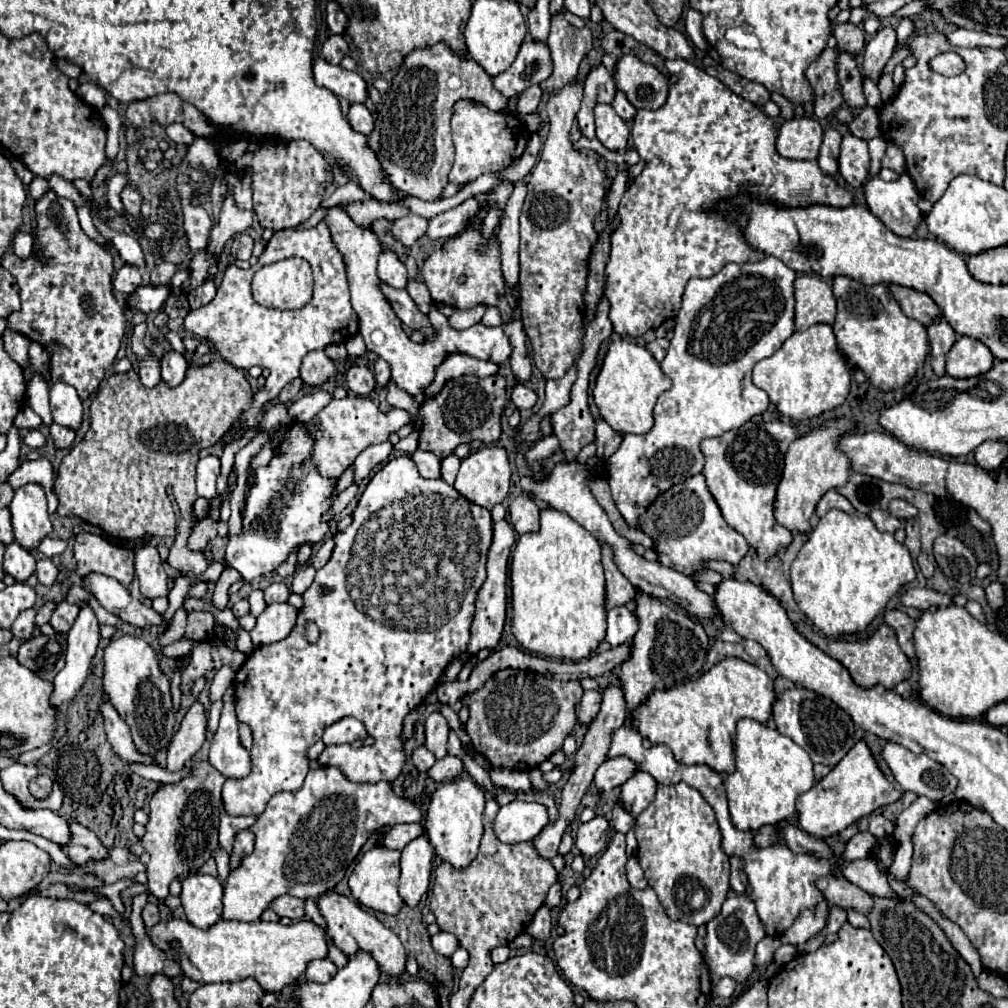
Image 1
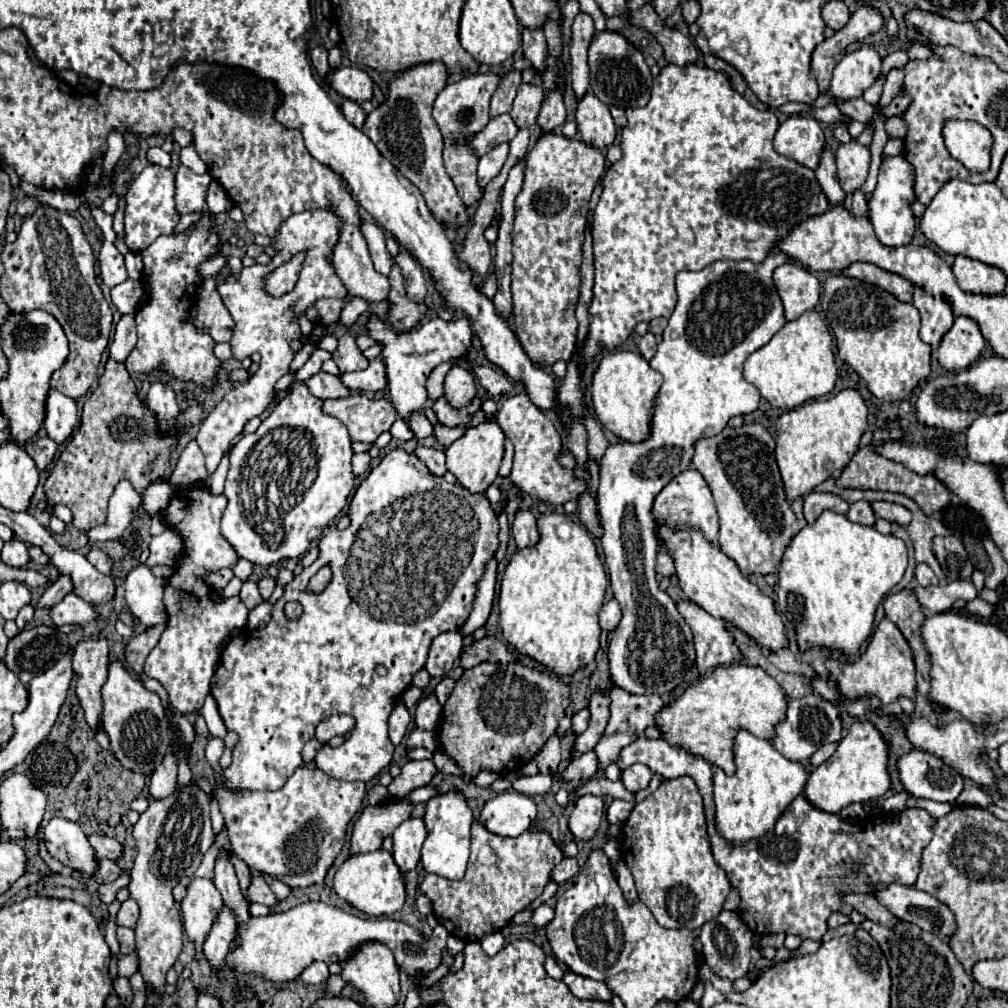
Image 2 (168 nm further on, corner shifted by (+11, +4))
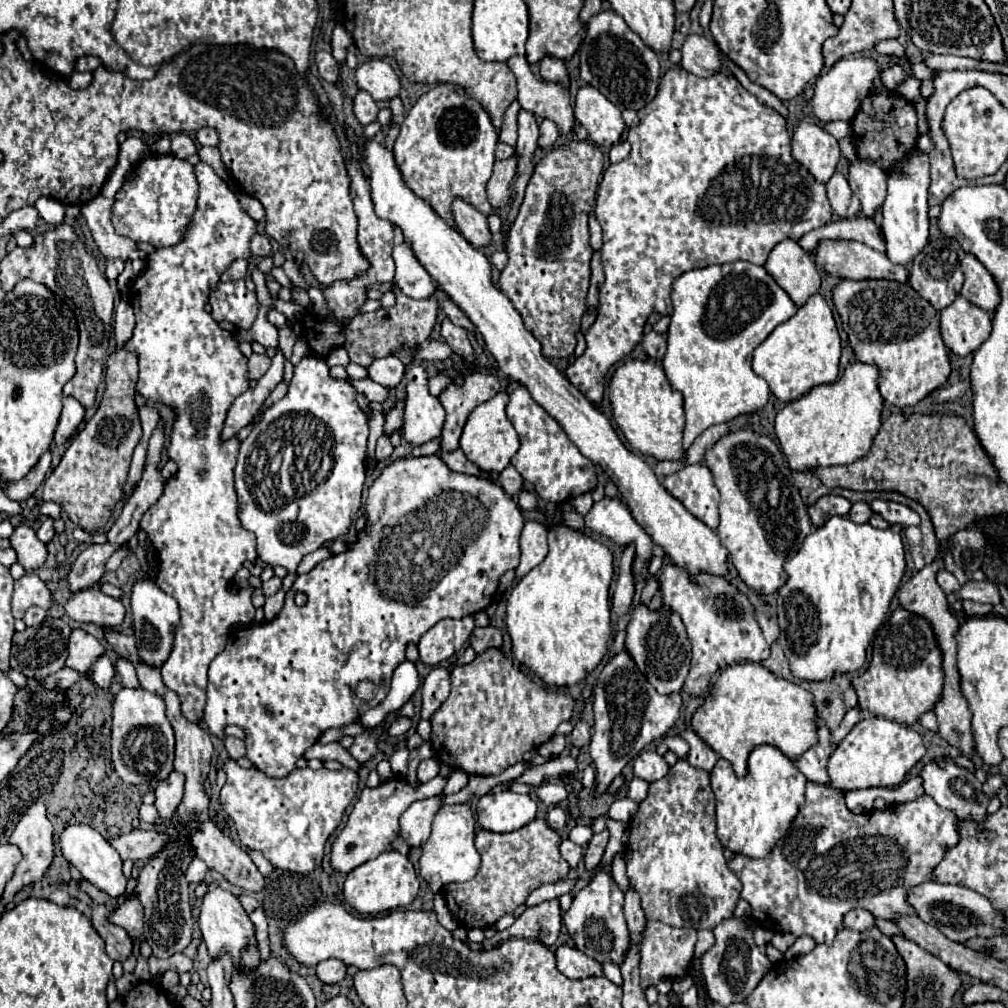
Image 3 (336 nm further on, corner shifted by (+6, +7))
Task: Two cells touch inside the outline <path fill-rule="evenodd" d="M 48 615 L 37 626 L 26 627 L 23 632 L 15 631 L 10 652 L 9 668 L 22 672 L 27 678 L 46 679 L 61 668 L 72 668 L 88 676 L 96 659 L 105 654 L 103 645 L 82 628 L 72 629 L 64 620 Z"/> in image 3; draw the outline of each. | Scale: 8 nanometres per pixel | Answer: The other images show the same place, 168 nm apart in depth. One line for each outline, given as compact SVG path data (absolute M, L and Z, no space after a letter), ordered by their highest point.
M48 615L37 626L26 627L23 632L15 631L10 652L9 668L22 672L27 678L46 679L65 667L68 657L67 644L73 630L64 620Z
M74 628L68 639L68 657L65 667L72 668L83 676L88 676L90 667L93 667L96 659L101 654L105 654L104 649L93 635L88 634L82 628Z

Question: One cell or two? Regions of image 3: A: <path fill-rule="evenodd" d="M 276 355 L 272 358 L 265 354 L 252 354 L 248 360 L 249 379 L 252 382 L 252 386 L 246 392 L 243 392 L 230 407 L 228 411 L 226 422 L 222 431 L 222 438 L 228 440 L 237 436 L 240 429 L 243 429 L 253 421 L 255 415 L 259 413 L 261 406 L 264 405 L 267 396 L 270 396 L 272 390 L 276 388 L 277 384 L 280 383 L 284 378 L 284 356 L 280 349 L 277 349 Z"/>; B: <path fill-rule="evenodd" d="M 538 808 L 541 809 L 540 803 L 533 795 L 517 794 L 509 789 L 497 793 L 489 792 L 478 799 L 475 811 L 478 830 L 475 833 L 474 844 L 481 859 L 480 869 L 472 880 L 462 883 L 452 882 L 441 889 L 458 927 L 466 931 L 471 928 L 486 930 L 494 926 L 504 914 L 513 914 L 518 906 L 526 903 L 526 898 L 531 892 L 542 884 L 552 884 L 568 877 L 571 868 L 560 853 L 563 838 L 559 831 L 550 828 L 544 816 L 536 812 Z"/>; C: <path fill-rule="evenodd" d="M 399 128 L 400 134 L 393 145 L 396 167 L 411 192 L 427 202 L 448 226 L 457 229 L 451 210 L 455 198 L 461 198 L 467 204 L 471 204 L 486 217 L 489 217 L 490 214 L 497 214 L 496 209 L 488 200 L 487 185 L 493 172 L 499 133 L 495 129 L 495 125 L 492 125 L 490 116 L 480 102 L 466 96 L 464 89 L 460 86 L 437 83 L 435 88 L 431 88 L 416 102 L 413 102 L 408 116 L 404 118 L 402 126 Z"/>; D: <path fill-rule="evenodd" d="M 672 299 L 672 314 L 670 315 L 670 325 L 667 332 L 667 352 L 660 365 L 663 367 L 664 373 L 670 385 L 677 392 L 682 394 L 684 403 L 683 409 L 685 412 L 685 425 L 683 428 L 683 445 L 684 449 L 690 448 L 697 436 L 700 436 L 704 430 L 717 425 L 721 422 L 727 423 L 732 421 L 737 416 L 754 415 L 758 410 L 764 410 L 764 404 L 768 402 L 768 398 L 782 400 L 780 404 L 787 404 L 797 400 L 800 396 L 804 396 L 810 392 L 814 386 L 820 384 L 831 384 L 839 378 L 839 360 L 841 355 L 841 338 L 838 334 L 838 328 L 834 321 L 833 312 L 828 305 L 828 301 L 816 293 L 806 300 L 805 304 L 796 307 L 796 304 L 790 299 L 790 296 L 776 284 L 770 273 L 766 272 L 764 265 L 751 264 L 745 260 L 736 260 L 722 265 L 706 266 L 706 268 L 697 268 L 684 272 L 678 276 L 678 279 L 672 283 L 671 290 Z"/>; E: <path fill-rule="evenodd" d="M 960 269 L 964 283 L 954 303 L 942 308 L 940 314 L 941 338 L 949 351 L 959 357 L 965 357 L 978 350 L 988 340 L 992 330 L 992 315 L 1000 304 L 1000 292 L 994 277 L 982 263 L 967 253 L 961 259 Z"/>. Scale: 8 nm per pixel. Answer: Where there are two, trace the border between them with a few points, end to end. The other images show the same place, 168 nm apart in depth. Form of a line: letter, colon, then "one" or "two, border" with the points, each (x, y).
A: two, border (271, 358), (270, 365), (265, 372), (252, 382)
B: two, border (539, 815), (518, 829), (503, 833), (478, 828)
C: one
D: two, border (798, 307), (788, 319), (782, 321), (752, 352), (751, 367), (767, 383), (772, 397)
E: two, border (959, 295), (975, 305), (991, 315)

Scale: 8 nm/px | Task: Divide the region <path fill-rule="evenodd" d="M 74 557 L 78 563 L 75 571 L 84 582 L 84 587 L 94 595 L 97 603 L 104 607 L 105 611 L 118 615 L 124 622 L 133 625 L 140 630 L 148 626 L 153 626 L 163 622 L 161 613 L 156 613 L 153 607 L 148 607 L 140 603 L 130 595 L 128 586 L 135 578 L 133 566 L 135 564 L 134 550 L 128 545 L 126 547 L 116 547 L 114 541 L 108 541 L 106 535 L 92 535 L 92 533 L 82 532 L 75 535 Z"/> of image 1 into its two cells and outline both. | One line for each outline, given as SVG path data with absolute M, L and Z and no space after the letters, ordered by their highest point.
M82 532L75 535L74 557L78 563L75 571L82 578L90 572L100 572L114 577L123 585L130 586L135 578L134 550L128 545L116 547L114 541L108 541L106 535L92 535Z
M90 572L82 581L84 587L94 595L97 603L100 603L105 611L118 615L137 630L163 622L163 614L156 613L153 607L148 607L132 597L128 586L114 577L100 572Z

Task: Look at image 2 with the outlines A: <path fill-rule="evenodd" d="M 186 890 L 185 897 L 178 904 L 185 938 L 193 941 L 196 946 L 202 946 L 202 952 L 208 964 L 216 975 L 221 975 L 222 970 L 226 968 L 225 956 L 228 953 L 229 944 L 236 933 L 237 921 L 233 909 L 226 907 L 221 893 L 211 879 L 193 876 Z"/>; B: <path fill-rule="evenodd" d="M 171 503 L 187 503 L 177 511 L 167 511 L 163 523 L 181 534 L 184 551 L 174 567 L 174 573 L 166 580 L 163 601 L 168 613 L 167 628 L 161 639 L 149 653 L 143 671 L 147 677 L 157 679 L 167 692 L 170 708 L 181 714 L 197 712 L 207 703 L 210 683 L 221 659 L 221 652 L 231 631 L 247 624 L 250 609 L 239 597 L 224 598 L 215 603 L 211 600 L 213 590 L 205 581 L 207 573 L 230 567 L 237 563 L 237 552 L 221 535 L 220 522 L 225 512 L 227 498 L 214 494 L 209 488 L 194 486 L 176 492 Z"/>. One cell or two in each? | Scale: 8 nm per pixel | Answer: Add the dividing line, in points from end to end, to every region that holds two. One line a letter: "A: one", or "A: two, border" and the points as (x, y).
A: two, border (223, 903), (216, 913), (210, 929), (201, 943), (202, 945)
B: one

